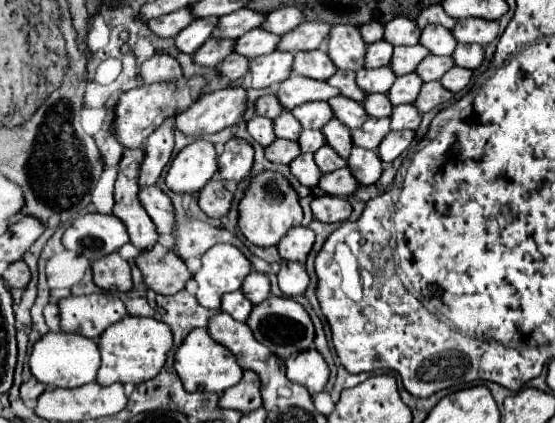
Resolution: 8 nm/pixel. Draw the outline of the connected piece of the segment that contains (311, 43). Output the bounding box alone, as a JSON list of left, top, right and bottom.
[277,21,331,51]

